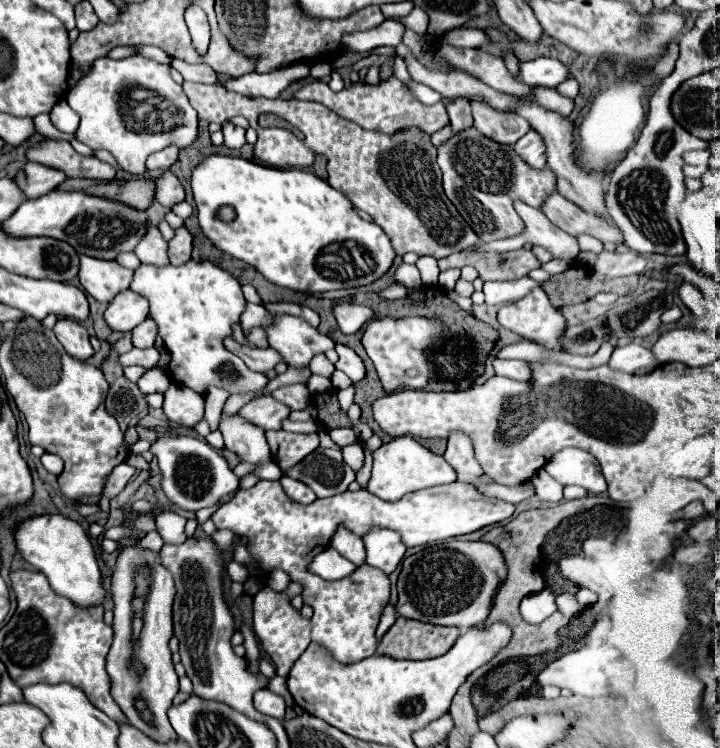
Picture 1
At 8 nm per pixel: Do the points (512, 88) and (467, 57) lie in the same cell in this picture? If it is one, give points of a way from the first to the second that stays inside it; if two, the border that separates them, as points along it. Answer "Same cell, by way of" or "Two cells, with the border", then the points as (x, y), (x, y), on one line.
Same cell, by way of (478, 69)

